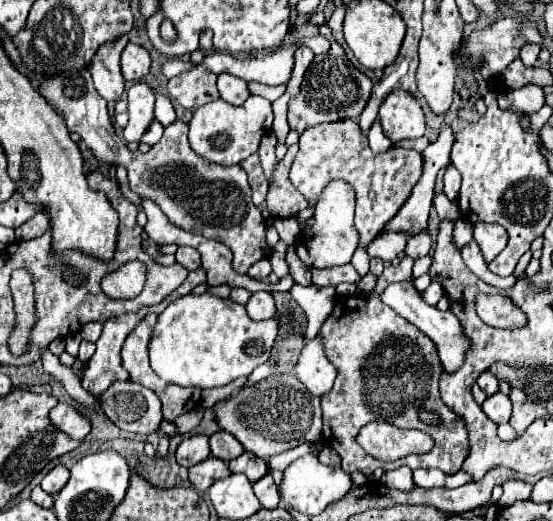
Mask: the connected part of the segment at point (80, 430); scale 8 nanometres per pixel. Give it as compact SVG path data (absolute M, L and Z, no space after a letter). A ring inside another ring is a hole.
M58 404L50 412L50 420L68 436L74 436L76 440L84 440L90 432L90 420L82 416L74 404Z

